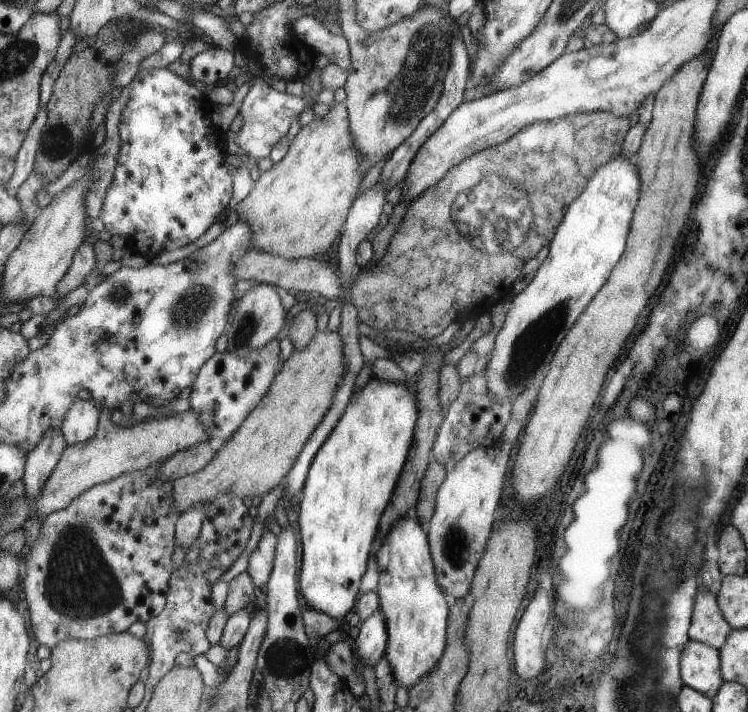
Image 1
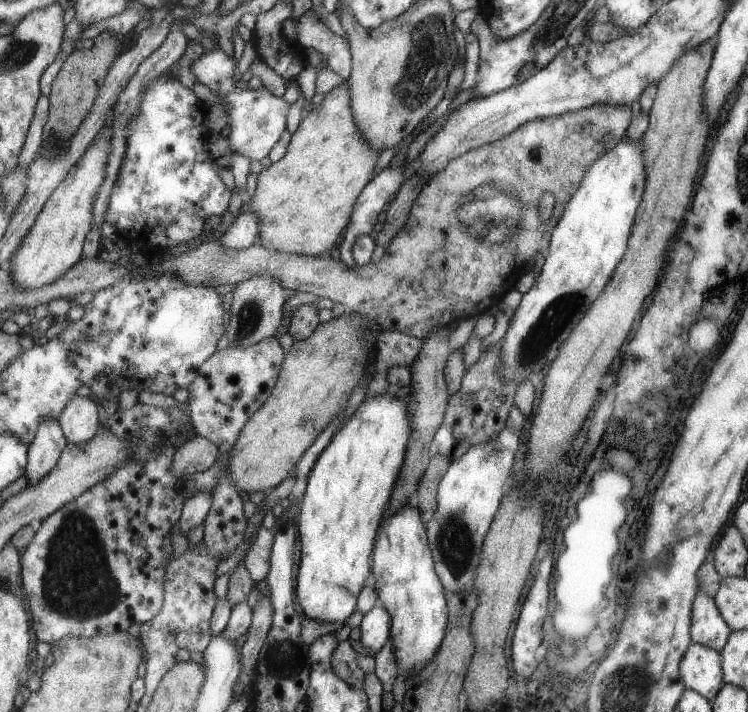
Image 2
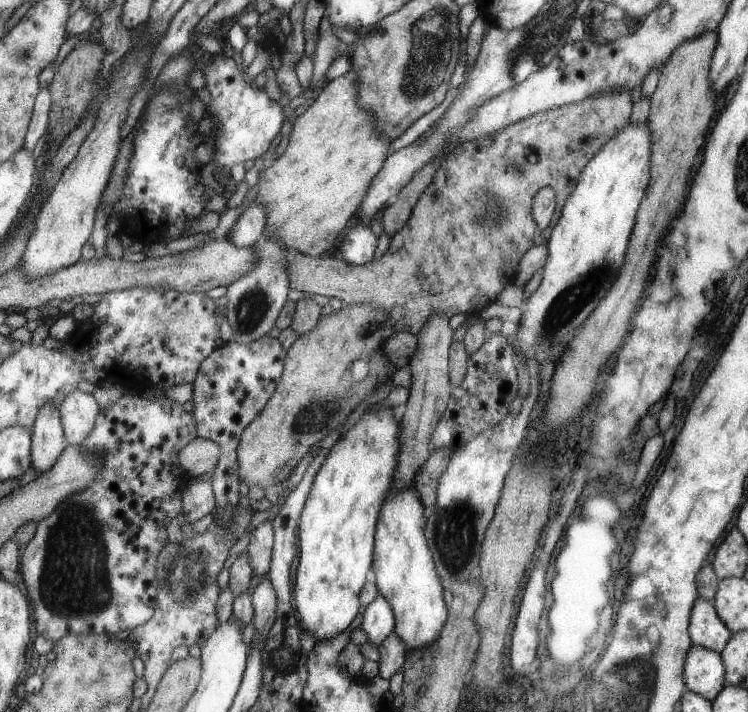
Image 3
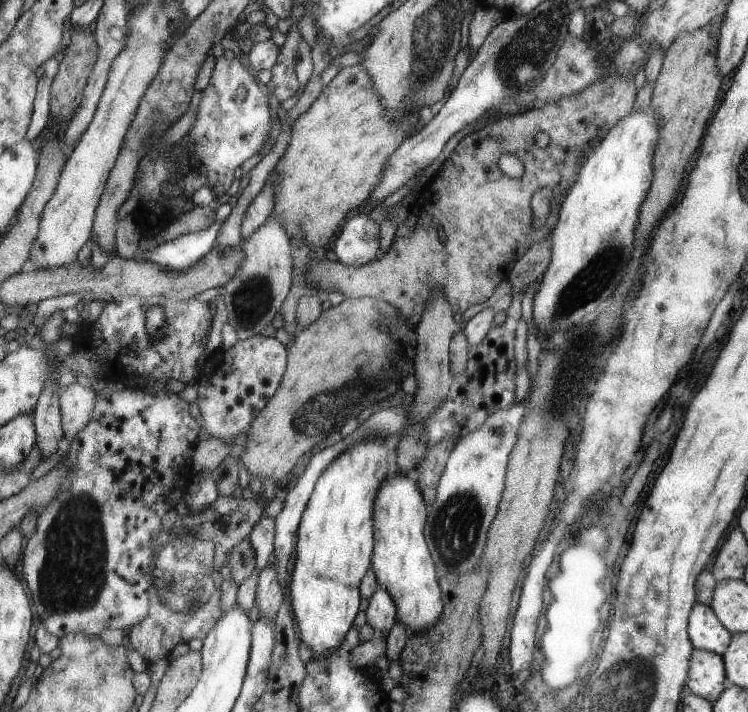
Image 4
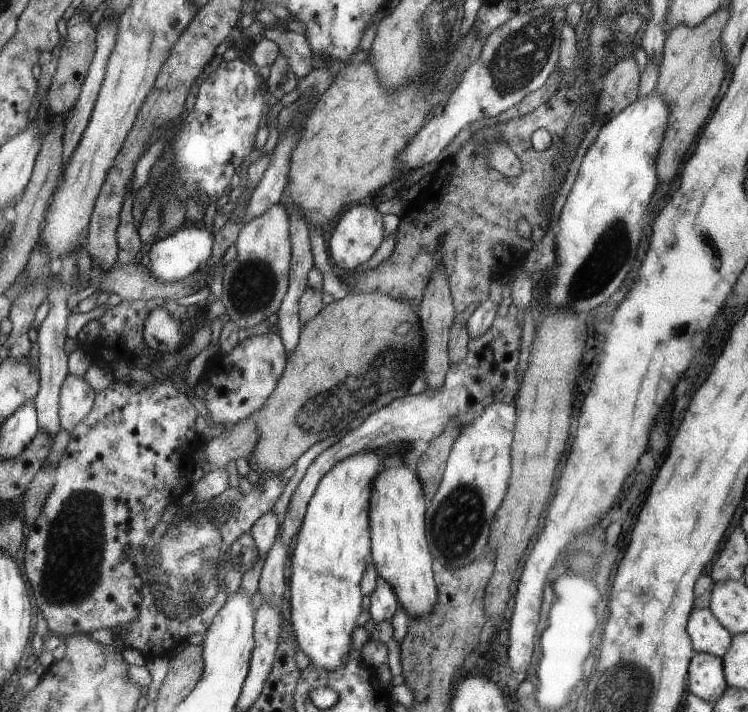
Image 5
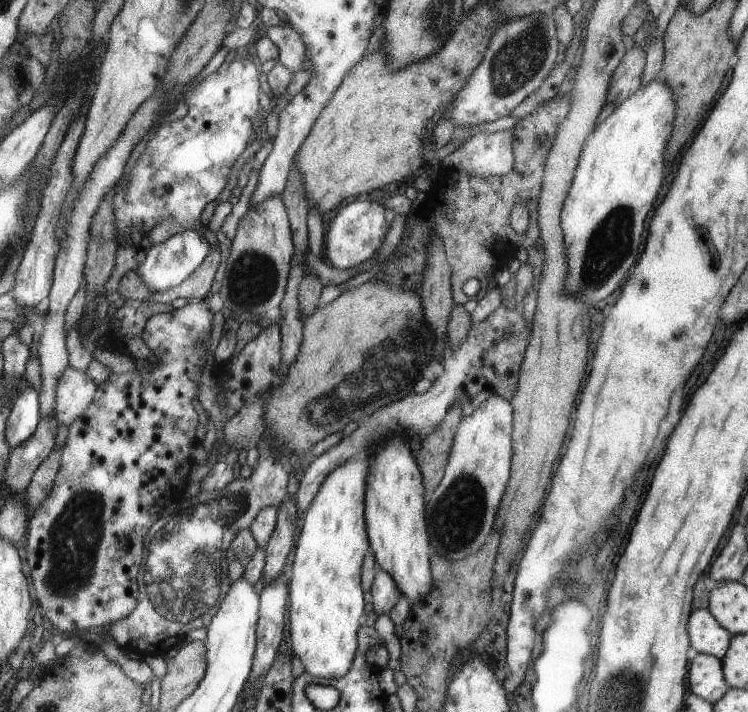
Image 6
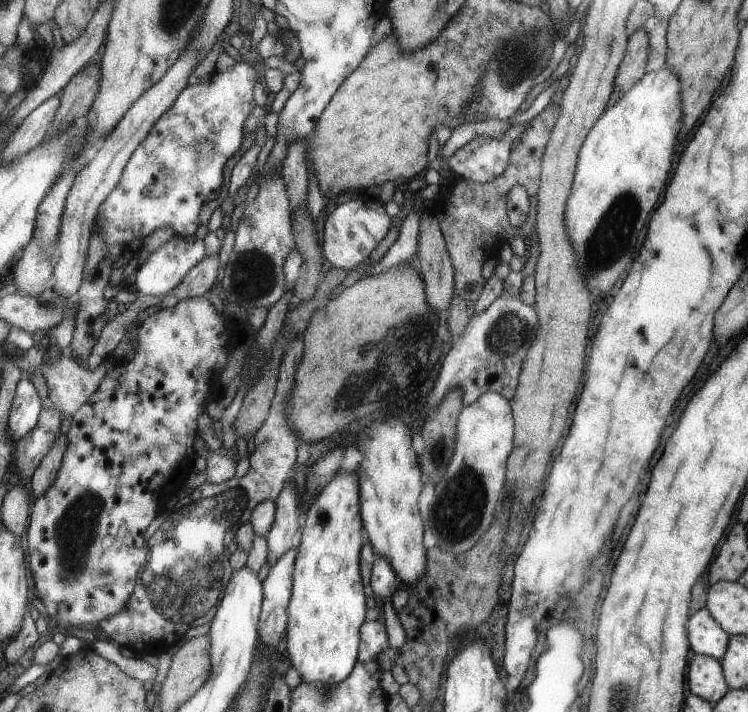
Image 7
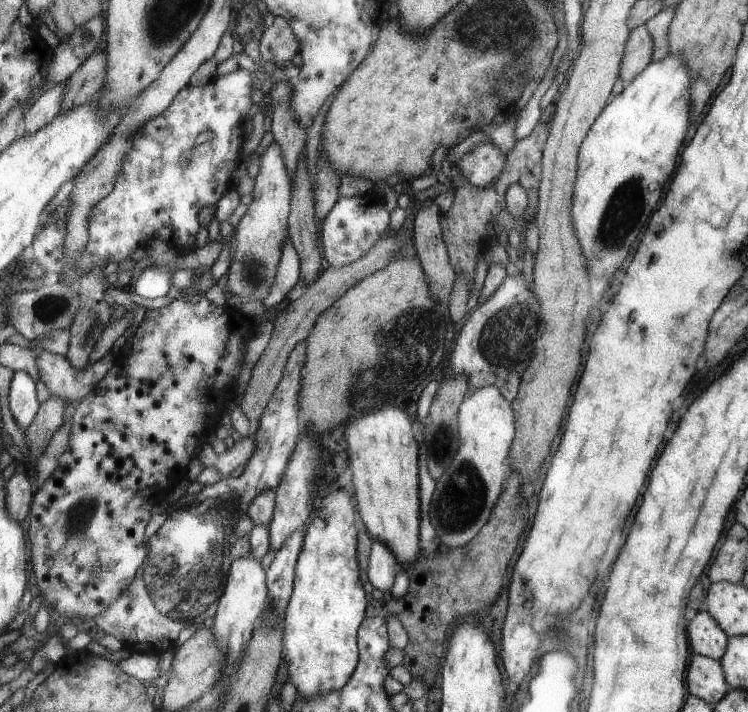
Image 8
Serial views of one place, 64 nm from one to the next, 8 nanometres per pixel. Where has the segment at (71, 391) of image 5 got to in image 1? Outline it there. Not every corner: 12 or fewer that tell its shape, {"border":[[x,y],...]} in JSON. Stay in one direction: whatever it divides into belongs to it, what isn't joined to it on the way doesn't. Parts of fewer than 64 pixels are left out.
{"border":[[75,399],[59,428],[65,444],[95,434],[99,410]]}

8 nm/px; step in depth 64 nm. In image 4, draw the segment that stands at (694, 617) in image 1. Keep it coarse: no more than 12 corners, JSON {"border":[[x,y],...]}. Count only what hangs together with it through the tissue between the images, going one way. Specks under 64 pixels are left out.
{"border":[[705,604],[686,630],[695,649],[722,656],[731,632]]}

